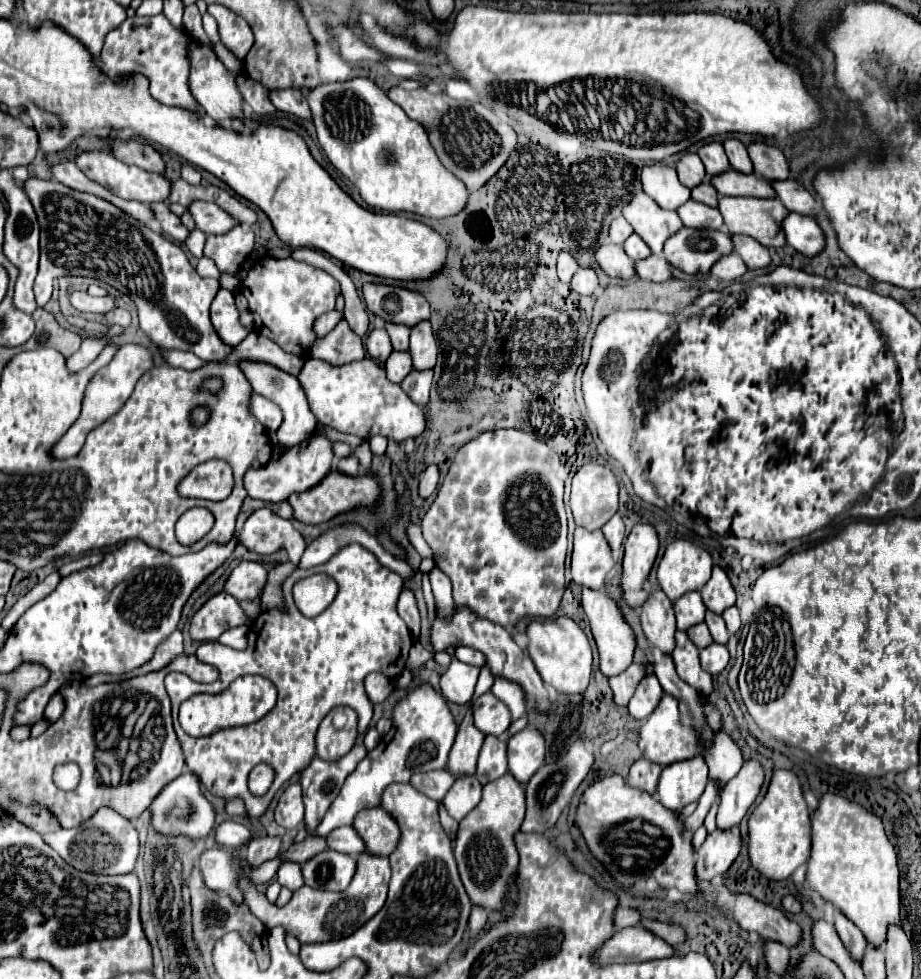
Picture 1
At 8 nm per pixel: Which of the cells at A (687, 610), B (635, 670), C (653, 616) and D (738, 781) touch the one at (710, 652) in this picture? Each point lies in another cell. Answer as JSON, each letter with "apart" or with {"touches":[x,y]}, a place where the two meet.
{"A":"apart","B":"apart","C":"apart","D":"apart"}

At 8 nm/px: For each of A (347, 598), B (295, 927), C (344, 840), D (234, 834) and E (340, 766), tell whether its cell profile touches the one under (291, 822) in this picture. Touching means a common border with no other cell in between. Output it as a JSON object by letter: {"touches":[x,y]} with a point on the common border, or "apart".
{"A":{"touches":[287,783]},"B":"apart","C":"apart","D":"apart","E":{"touches":[302,800]}}

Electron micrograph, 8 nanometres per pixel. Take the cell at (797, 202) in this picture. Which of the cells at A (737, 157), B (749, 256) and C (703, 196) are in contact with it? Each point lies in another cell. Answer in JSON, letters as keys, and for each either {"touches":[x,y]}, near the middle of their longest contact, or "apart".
{"A":"apart","B":"apart","C":"apart"}

